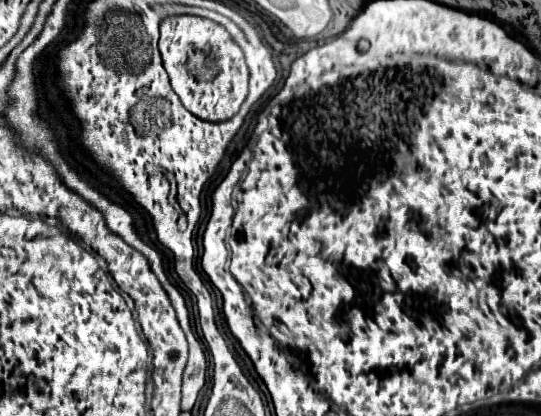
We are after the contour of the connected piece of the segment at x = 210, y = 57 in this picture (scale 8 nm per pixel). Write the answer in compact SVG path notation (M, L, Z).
M198 16L168 18L160 26L160 54L174 92L194 116L222 122L240 110L248 94L248 68L242 50L220 24Z

